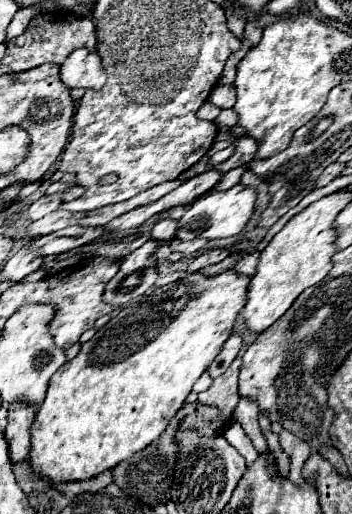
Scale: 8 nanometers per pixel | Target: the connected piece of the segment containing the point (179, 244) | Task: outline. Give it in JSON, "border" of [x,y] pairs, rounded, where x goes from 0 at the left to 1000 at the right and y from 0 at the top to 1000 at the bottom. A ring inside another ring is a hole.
{"border":[[[494,465],[483,473],[483,481],[489,481],[489,488],[511,488],[523,496],[545,496],[545,492],[557,492],[557,488],[574,484],[568,469],[506,469],[506,465]]]}

